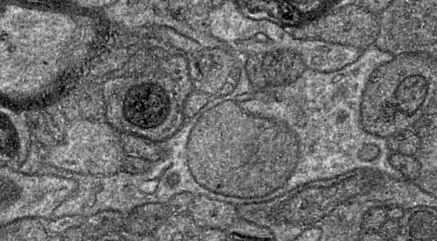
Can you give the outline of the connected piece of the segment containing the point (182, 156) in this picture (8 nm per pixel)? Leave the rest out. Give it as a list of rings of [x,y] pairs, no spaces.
[[[373,44],[363,49],[356,61],[339,70],[319,72],[306,68],[292,83],[267,85],[264,88],[255,88],[247,76],[245,56],[248,55],[234,55],[234,66],[241,69],[234,90],[225,96],[209,96],[208,103],[197,114],[185,119],[175,134],[160,143],[162,158],[151,163],[145,172],[130,174],[121,169],[113,175],[95,176],[59,169],[44,162],[44,149],[34,140],[18,171],[26,175],[51,174],[77,182],[75,193],[53,211],[52,219],[76,215],[88,218],[107,210],[117,211],[127,217],[138,206],[167,204],[173,196],[182,192],[206,196],[234,206],[261,203],[309,182],[331,179],[360,168],[372,169],[396,180],[406,180],[403,173],[389,161],[392,152],[387,139],[366,132],[360,121],[360,106],[366,84],[379,66],[394,59],[393,54]]]

